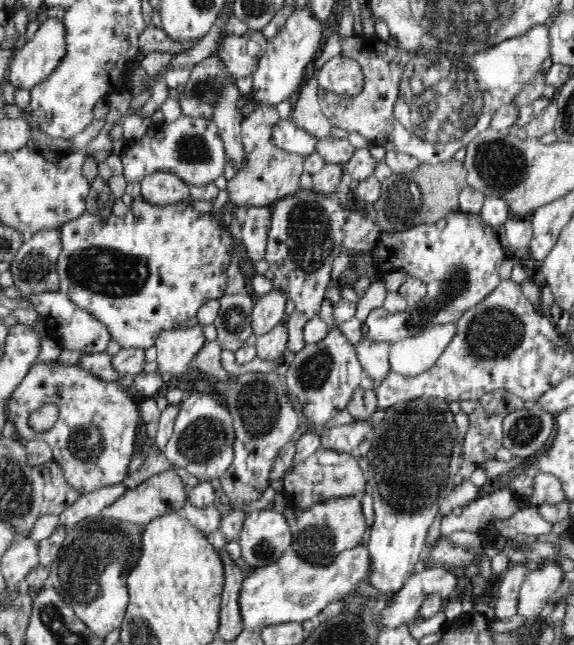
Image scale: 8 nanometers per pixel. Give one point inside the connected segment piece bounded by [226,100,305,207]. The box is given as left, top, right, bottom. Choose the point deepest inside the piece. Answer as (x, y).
(271, 173)

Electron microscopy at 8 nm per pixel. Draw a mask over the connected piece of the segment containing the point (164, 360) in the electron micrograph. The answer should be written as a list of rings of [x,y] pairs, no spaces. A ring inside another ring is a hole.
[[[199,325],[193,327],[178,326],[155,338],[158,369],[156,372],[167,381],[170,376],[188,372],[197,352],[208,341]]]

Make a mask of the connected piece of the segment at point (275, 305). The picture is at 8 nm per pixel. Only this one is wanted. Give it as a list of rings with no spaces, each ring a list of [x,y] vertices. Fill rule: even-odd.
[[[274,288],[256,301],[251,316],[252,333],[257,337],[270,332],[278,323],[285,322],[286,295]]]

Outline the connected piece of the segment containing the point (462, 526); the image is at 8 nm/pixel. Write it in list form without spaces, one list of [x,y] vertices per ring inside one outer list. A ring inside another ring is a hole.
[[[507,488],[476,497],[461,509],[458,516],[451,512],[442,517],[439,528],[441,537],[450,539],[457,532],[476,533],[492,521],[510,518],[518,506],[514,494]]]

